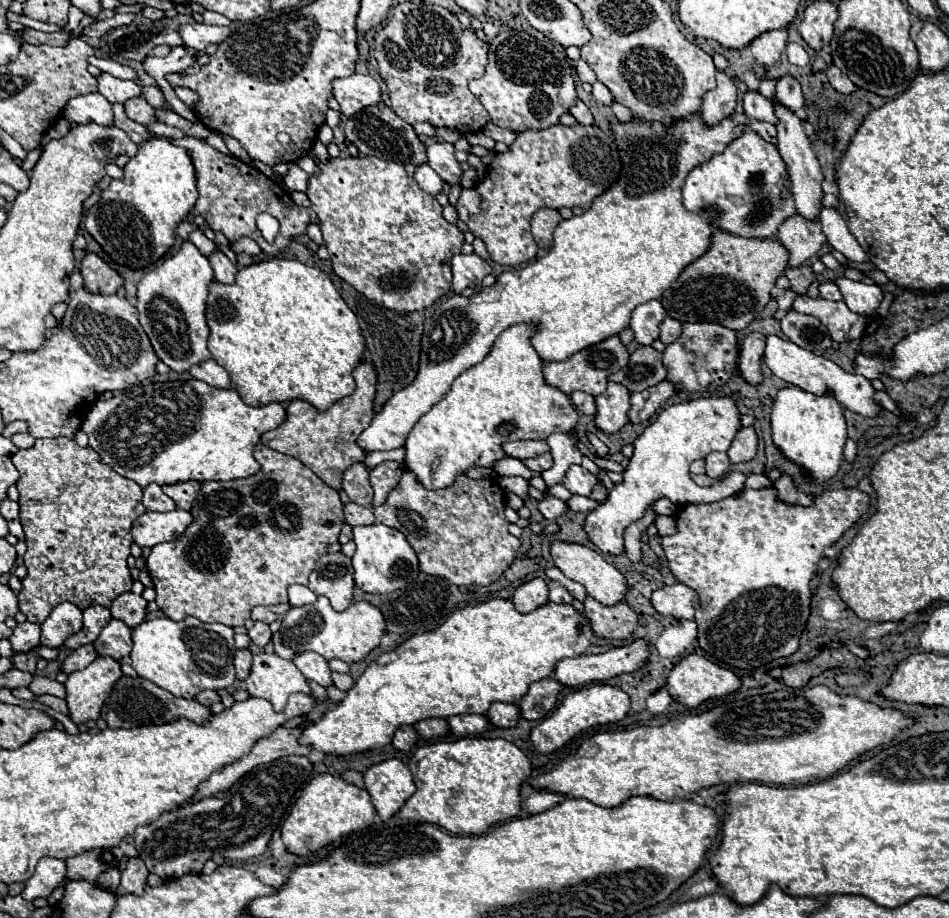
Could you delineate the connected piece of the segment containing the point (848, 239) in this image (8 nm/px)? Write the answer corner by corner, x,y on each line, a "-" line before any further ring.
831,206
831,208
821,210
821,228
823,228
823,234
827,236
827,242
835,250
839,250
847,260
853,260
853,262
867,260
865,250
859,246
855,236
851,236
847,222
837,208

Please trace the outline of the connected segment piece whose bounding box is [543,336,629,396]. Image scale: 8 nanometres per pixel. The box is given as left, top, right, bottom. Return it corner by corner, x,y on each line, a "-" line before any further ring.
611,336
595,346
589,346
577,354
573,354
569,360
565,362
551,362
551,364
545,364
543,366
543,378
545,378
545,384
551,384
553,388
559,388
563,394
571,394
575,390
581,390
581,392
587,392
591,396
599,396
605,392
607,388
607,378
617,372
619,368
623,368
629,360
629,352
627,348
621,344
621,340
617,336

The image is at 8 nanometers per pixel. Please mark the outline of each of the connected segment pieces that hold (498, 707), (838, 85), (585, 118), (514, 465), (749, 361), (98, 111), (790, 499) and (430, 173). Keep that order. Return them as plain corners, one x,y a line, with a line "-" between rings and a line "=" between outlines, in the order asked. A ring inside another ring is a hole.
493,702
487,710
487,718
497,728
513,728
519,722
519,708
507,702
=
831,64
831,66
825,70
825,74
827,74
829,84
831,84
837,92
841,92
841,94
851,94
851,92
855,92
855,84
853,84
837,66
=
577,102
573,108
571,108
571,114
577,118
577,122
581,122
581,124
593,124
593,114
589,112
589,108
585,106
585,102
=
503,458
495,464
493,468
499,476
523,476
525,480
531,480
533,476
537,476
535,472
531,472
521,460
515,460
515,458
=
749,334
745,336
739,352
739,374
743,380
749,384
761,384
763,382
763,372
761,372
761,358
765,352
765,336
763,334
=
95,92
95,94
71,98
63,110
63,118
67,118
75,126
87,122
113,126
113,108
99,92
=
781,476
773,488
777,490
777,496
779,496
779,502
783,504
789,504
789,506
810,506
812,505
814,498
811,494
805,494
801,490
795,488
795,484
791,482
789,476
-
805,502
805,504
803,504
=
429,164
417,166
415,180
417,180
417,184
419,184
425,192
429,192
429,194
439,194
441,188
443,188
443,180
439,178
439,174
437,174

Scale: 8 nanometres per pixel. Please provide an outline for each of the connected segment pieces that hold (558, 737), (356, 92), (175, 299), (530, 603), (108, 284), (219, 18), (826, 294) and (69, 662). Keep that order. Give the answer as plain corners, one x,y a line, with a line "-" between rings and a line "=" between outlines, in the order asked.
587,684
579,690
569,692
563,702
551,712
551,716
543,718
533,730
531,730
531,742
533,748
541,754
551,754
555,750
559,750
563,744
567,744
575,734
579,734
581,730
589,730
593,726
603,726
603,724
613,724
619,722
627,716
631,706
629,696
617,688
617,686
609,686
609,684
=
353,74
333,82
333,96
339,102
341,112
349,118
363,108
381,104
381,86
369,74
=
183,242
181,250
175,256
155,264
139,282
139,322
149,336
157,358
173,372
187,372
193,364
211,358
211,352
207,350
209,326
205,322
205,300
211,282
213,268
191,242
=
535,578
531,582
525,582
523,586
519,586
513,594
513,606
517,612
521,614
529,614
535,608
547,604
547,596
549,596
549,588
541,578
=
87,254
81,262
81,274
85,280
85,288
95,294
115,294
123,286
123,278
111,270
99,256
=
205,10
205,12
202,14
203,22
206,24
211,25
220,25
220,26
229,26
231,24
231,21
227,19
222,14
=
825,282
825,284
819,284
819,296
825,298
825,300
843,300
839,288
833,284
833,282
=
85,644
85,646
79,646
77,650
73,650
73,652
67,656
67,658
61,662
59,670
65,672
65,674
71,674
71,672
75,672
75,670
81,670
81,668
89,666
95,658
97,658
97,652
95,652
93,644

